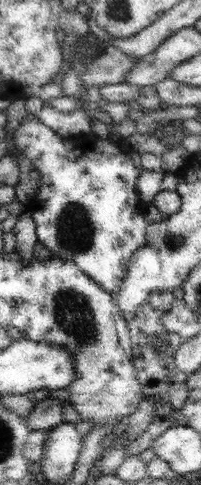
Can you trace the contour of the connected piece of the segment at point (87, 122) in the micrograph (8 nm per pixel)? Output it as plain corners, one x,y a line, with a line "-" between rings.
49,106
43,107
37,118
43,126
47,126
55,133
68,138
91,132
93,123
84,110
76,109
71,113
61,113
61,111

